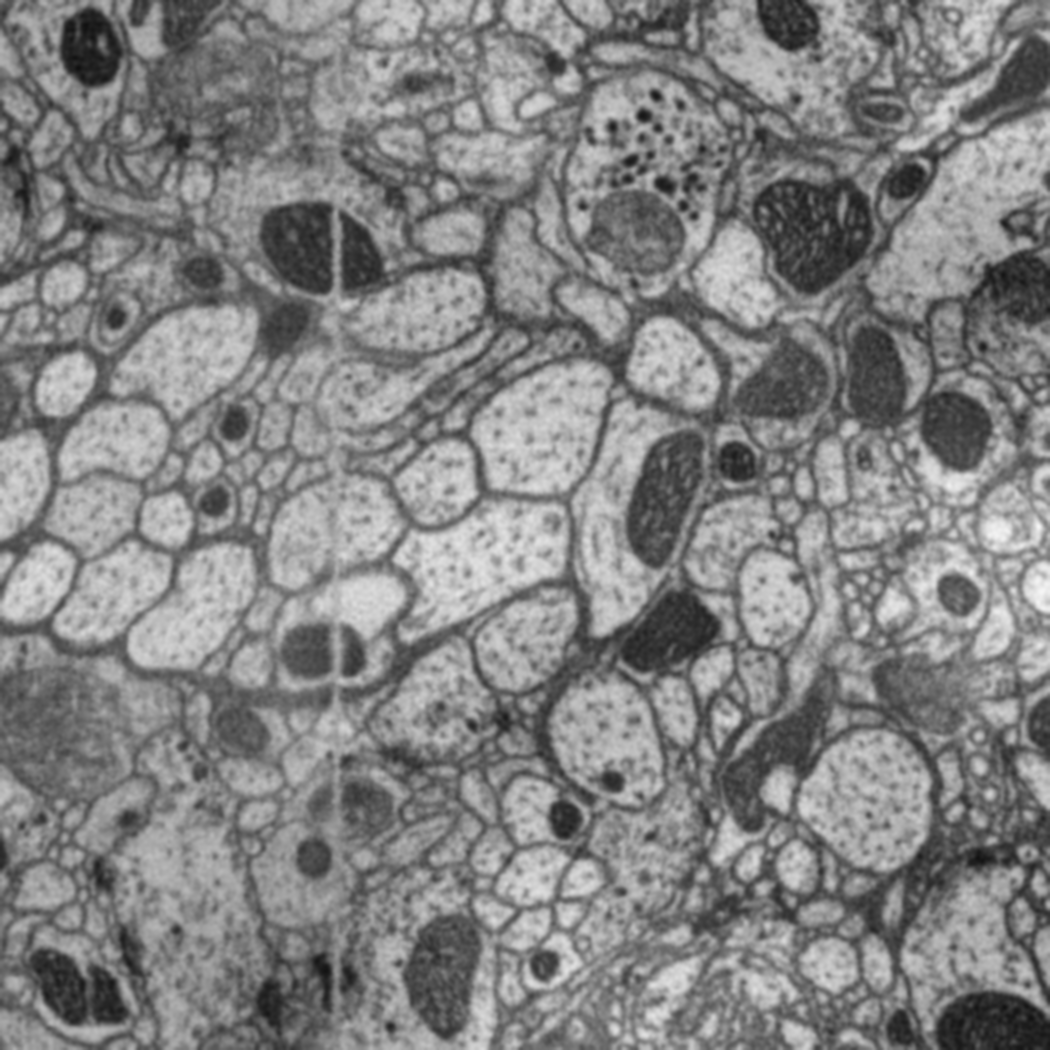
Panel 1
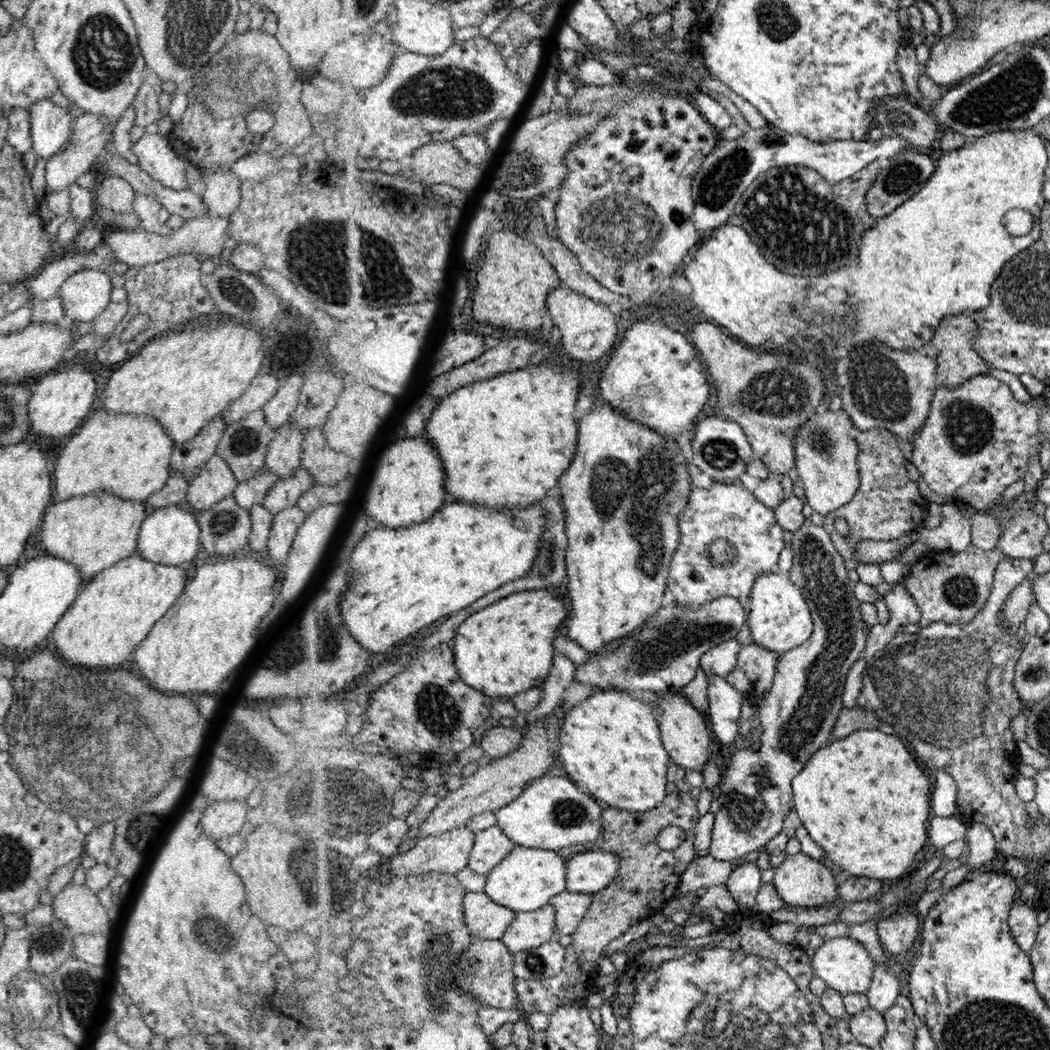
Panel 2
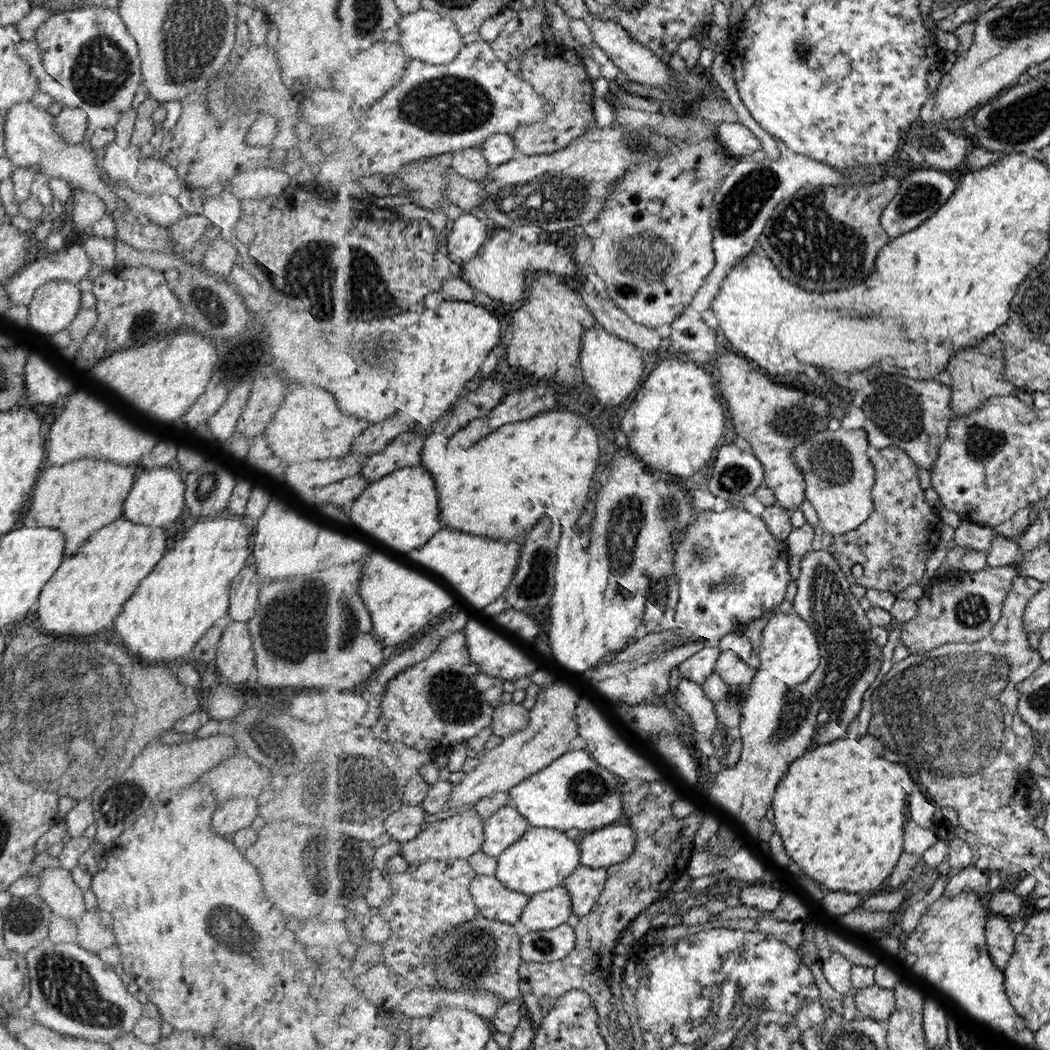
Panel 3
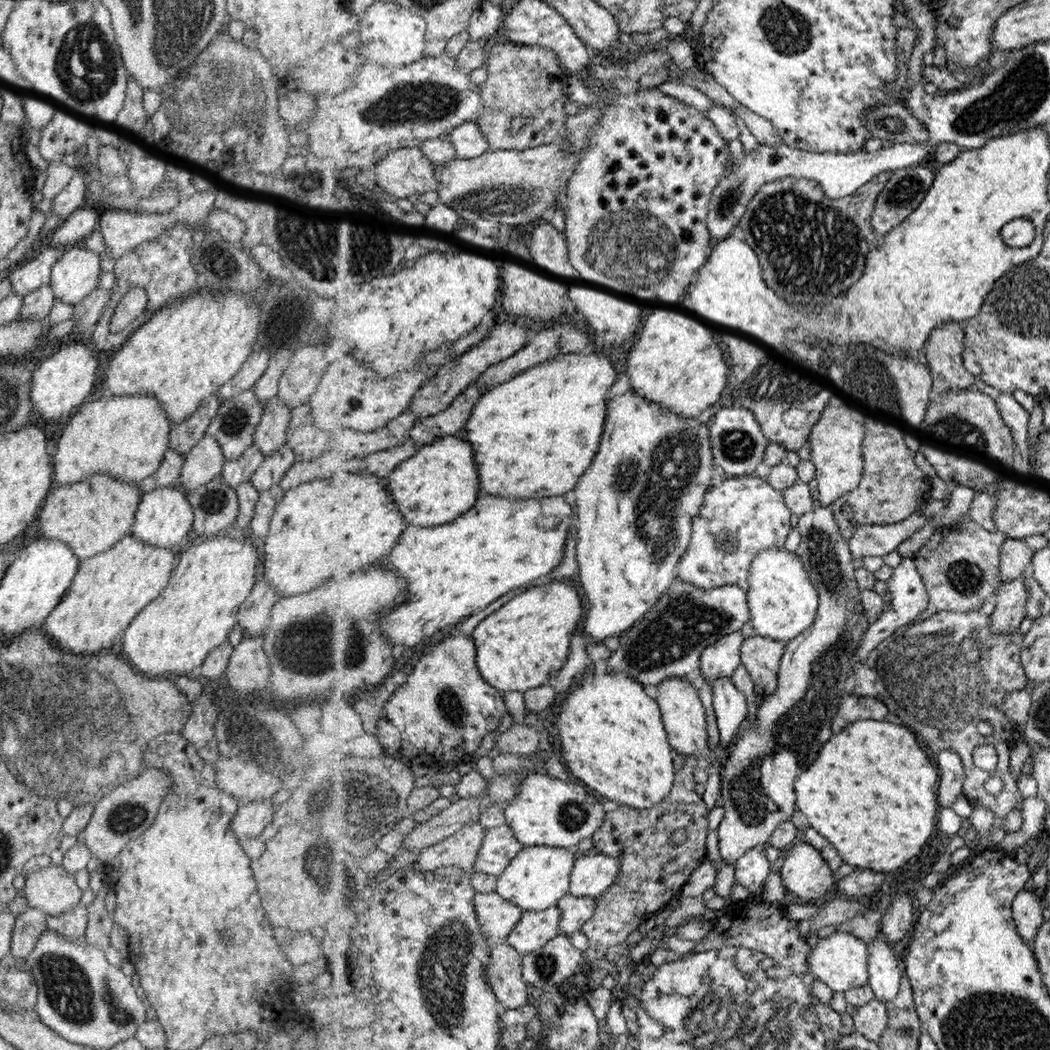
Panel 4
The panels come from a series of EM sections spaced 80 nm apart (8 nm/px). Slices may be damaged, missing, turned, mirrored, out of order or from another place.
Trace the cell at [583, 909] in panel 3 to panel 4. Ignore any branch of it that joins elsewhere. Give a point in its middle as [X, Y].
[574, 911]

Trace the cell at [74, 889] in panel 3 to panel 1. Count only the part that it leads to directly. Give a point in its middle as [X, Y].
[42, 887]

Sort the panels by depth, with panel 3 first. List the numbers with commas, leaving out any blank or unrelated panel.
3, 2, 4, 1

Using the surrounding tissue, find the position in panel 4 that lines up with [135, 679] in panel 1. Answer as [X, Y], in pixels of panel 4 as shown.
[136, 675]

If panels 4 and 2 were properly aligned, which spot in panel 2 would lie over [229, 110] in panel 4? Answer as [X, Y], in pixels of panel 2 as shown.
[247, 97]

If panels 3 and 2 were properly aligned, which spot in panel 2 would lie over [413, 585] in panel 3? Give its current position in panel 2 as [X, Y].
[391, 602]

